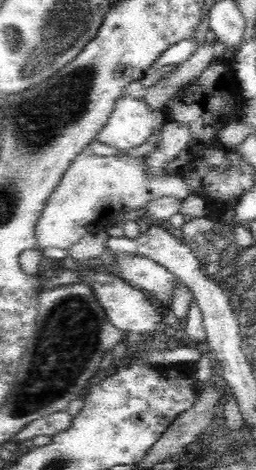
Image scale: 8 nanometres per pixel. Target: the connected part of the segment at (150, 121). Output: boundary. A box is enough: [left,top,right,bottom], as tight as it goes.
[95,96,167,152]

